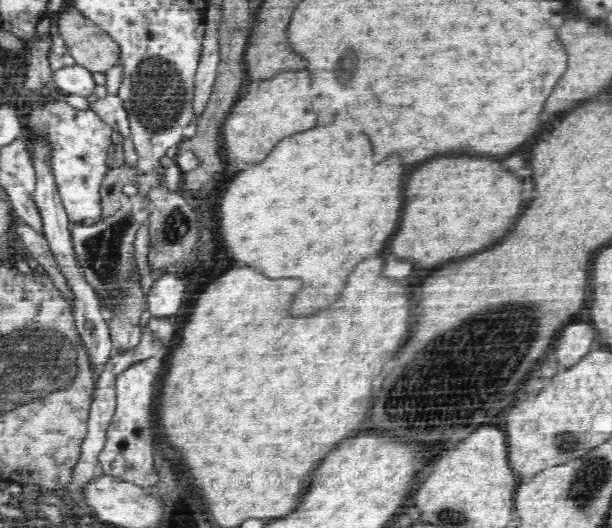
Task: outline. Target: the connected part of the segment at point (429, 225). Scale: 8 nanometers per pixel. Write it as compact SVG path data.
M444 156L420 166L406 184L406 210L402 214L402 226L390 242L390 250L398 258L410 258L422 268L432 268L450 258L474 254L478 250L494 246L518 220L522 212L522 178L504 170L500 162L486 156Z

